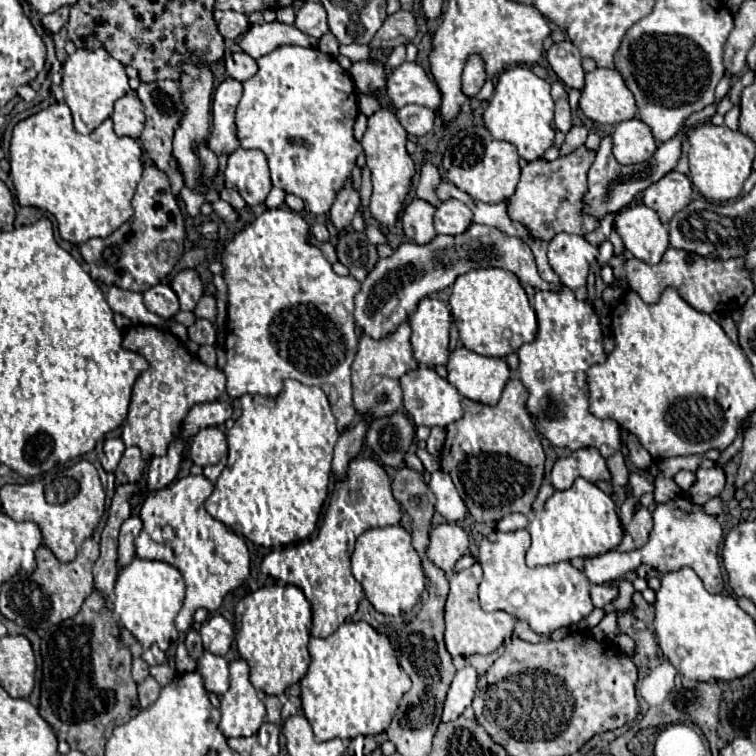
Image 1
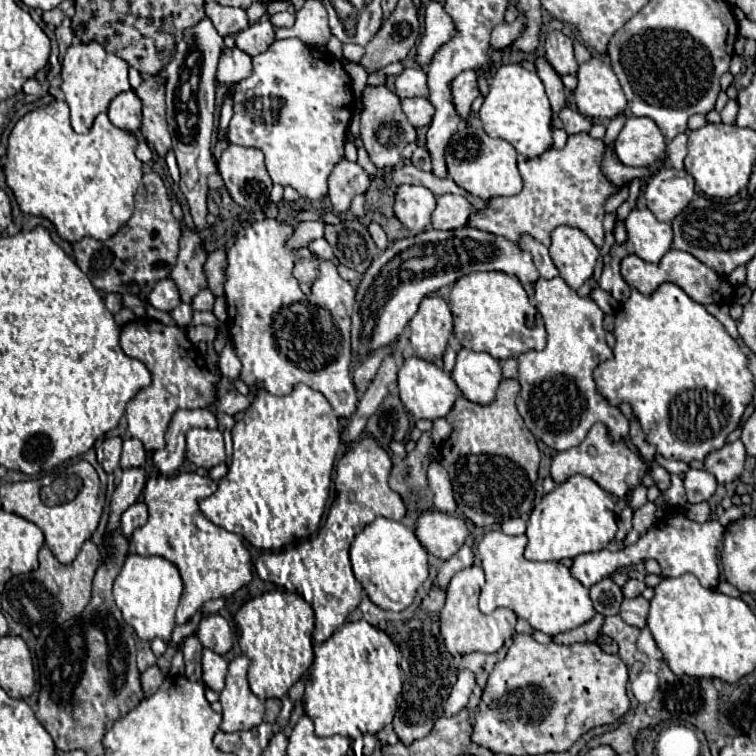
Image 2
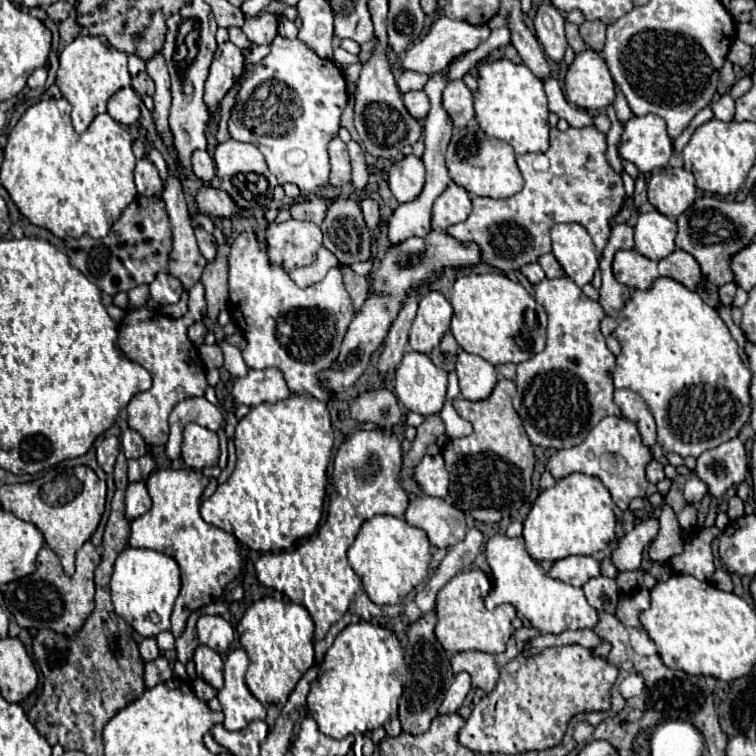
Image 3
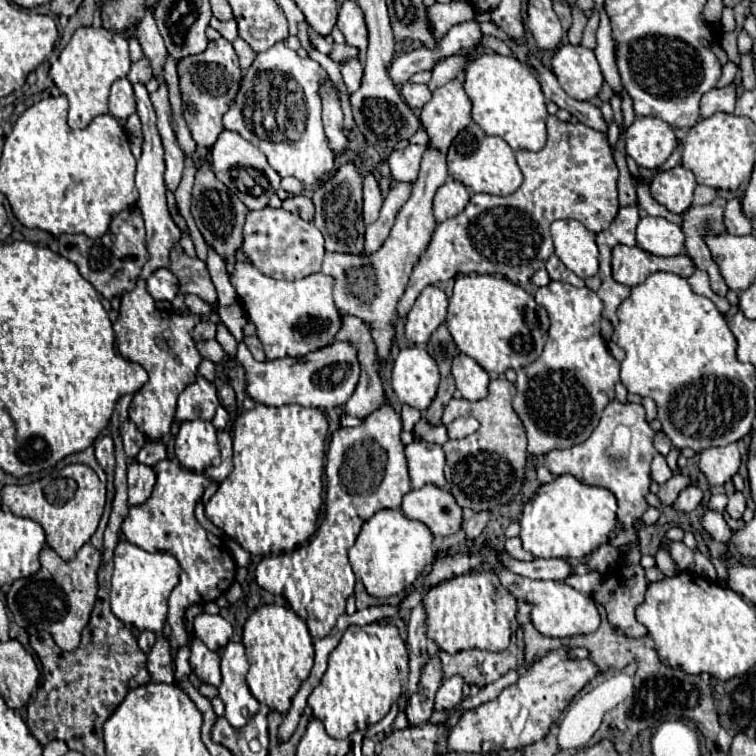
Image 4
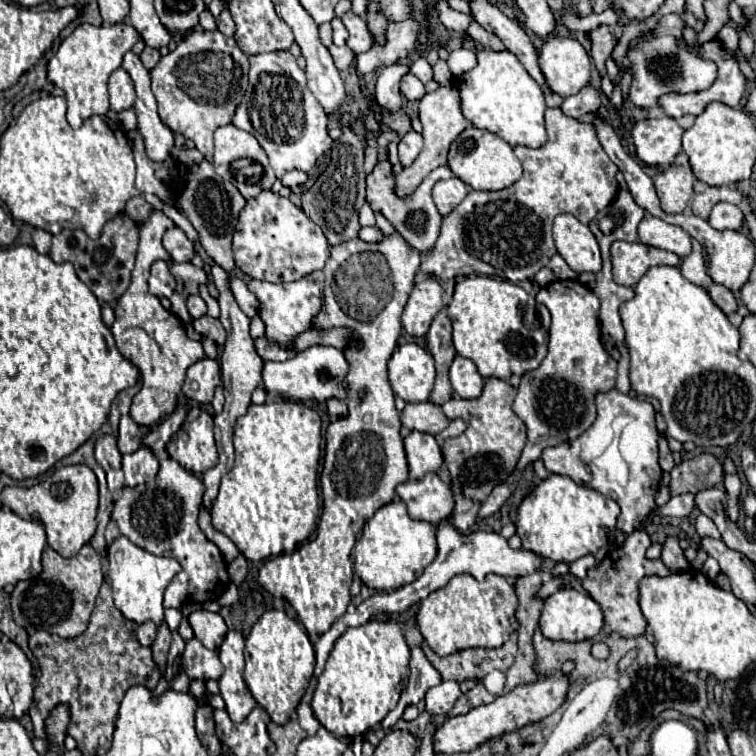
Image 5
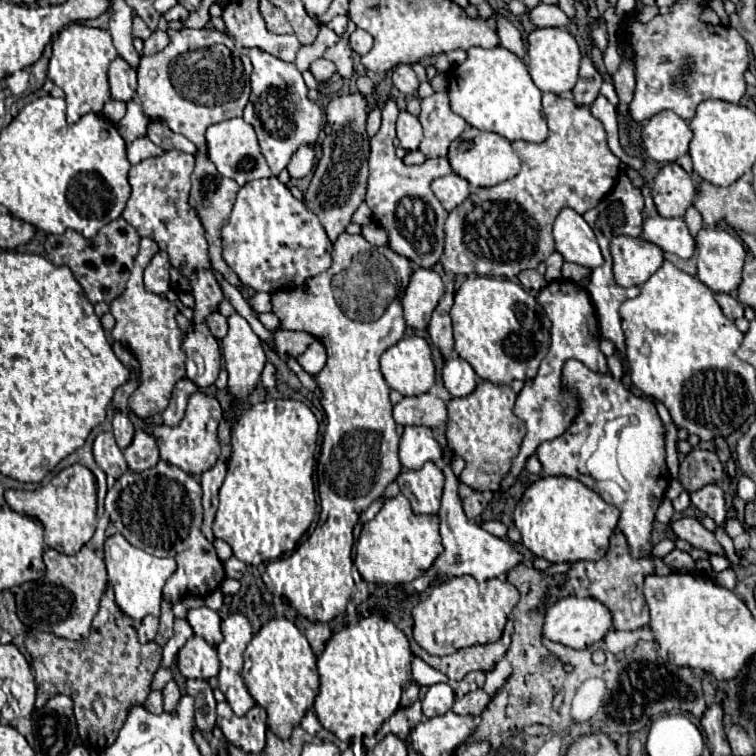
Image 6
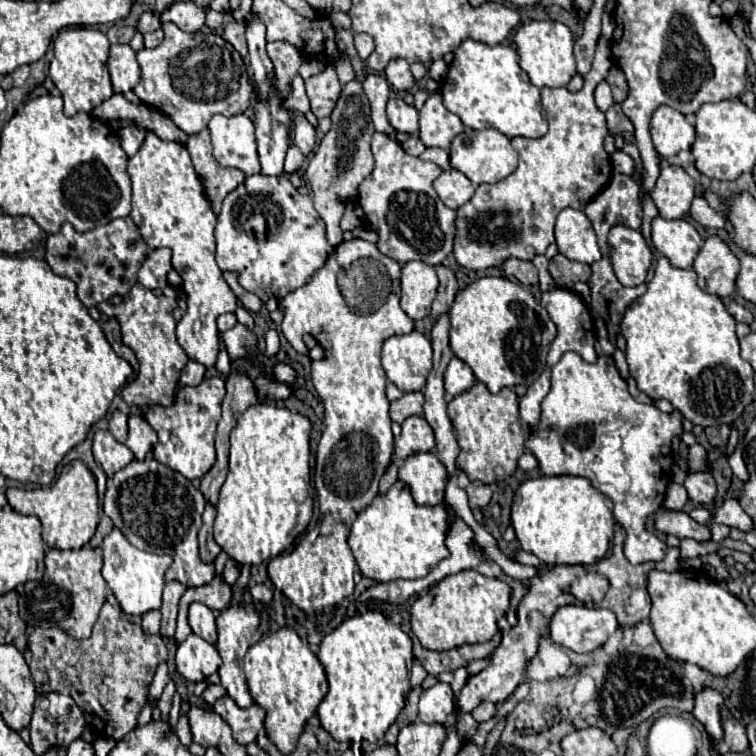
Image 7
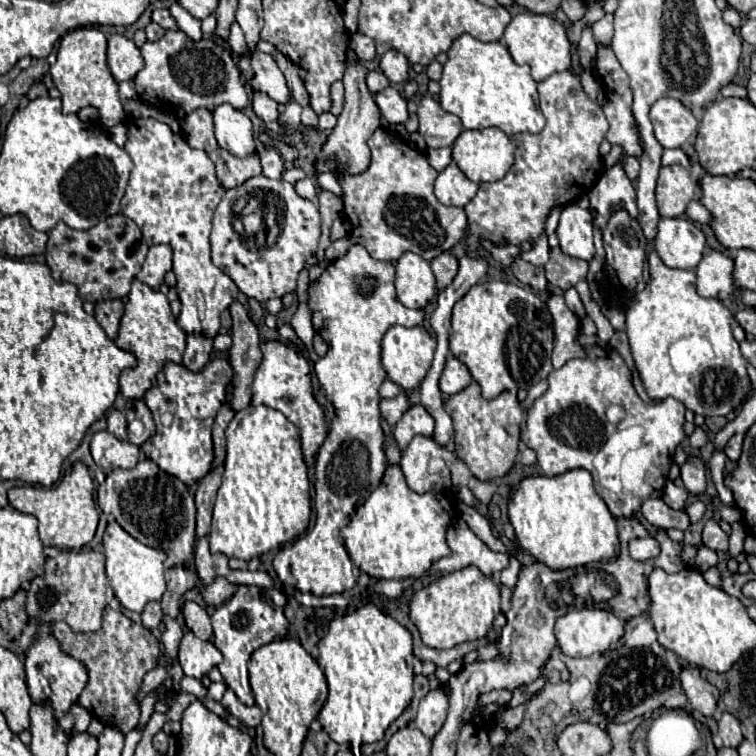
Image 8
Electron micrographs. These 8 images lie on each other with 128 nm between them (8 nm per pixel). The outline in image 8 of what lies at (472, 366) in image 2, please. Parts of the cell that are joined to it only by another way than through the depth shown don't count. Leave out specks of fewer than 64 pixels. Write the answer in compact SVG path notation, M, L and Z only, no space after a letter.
M450 354L444 364L442 376L440 376L440 390L450 396L450 394L456 394L462 388L466 388L470 382L472 382L470 370Z

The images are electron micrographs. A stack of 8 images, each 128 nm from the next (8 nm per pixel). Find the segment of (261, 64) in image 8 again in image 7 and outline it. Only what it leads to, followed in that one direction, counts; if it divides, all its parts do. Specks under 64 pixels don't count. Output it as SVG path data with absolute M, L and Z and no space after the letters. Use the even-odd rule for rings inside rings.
M270 42L266 50L276 68L276 92L280 92L280 96L286 100L292 88L292 78L302 64L302 52L298 52L288 42ZM296 116L296 124L292 126L294 132L296 132L296 138L294 142L300 146L300 150L304 152L304 156L308 156L314 148L314 142L316 142L316 130L314 126L310 126L310 122L306 120L306 116Z

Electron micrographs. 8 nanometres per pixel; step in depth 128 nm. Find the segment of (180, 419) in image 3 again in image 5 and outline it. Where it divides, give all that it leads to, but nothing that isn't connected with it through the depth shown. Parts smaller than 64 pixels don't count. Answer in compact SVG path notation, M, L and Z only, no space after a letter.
M204 356L196 364L192 364L186 372L186 380L182 386L182 394L194 402L208 404L212 402L214 388L220 384L220 366L216 358Z

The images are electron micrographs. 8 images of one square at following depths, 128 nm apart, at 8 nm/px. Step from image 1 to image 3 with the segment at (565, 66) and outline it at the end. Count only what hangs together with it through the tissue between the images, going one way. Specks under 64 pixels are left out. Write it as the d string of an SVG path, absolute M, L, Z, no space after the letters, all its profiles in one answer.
M540 4L534 18L534 28L538 42L542 44L548 58L560 62L566 52L566 36L564 36L564 18L552 4Z

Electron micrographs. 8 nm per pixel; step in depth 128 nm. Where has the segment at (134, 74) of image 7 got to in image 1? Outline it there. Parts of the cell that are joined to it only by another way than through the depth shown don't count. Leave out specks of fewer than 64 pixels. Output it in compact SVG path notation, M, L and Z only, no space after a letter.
M126 94L114 104L112 112L112 122L114 122L114 132L118 136L130 136L138 138L142 128L144 128L144 106L136 94Z

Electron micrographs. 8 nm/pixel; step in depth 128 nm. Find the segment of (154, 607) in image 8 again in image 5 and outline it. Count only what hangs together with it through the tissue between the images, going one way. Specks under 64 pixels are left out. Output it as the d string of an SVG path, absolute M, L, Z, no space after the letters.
M152 620L140 624L138 630L136 630L136 638L138 638L138 642L140 642L142 646L152 646L152 642L154 642L154 638L156 638L156 624L154 624Z

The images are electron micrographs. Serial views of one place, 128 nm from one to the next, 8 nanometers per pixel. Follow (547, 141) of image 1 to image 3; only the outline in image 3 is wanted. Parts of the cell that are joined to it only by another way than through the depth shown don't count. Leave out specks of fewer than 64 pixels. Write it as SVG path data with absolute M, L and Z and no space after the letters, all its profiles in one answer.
M508 58L486 60L478 66L478 90L474 92L474 110L480 128L508 142L516 154L548 150L548 104L542 82L524 64L514 64Z

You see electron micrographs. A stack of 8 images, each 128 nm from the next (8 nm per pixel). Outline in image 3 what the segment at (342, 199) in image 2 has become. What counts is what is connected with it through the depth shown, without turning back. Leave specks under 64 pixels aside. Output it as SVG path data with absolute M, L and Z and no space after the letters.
M334 136L328 144L330 152L330 184L332 186L342 186L350 180L350 158L346 154L346 144L340 140L340 136Z

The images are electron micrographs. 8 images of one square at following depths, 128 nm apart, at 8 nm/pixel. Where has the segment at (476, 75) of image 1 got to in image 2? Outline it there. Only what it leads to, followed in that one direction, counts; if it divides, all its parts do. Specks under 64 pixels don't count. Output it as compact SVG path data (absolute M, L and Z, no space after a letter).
M466 70L460 76L456 76L456 80L452 82L452 102L462 120L470 116L470 106L476 96L478 96L478 84L474 70Z

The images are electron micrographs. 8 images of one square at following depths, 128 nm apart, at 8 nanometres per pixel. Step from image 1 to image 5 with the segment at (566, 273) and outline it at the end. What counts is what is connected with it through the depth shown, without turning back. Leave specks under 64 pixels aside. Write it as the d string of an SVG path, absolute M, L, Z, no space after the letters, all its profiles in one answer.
M572 214L554 218L554 242L558 254L574 272L598 272L602 268L600 248L586 224Z

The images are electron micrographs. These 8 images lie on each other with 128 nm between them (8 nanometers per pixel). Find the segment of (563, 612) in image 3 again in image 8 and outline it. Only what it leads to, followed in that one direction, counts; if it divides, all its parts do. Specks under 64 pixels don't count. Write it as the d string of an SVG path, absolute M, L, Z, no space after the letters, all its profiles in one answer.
M576 610L558 618L556 640L572 658L606 652L624 634L624 620L606 610Z

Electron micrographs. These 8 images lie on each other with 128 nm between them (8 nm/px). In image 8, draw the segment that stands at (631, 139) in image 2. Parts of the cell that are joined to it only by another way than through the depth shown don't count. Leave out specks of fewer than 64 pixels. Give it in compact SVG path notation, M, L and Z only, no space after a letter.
M660 98L650 108L650 120L654 124L654 136L664 148L680 148L696 132L698 120L676 98Z

